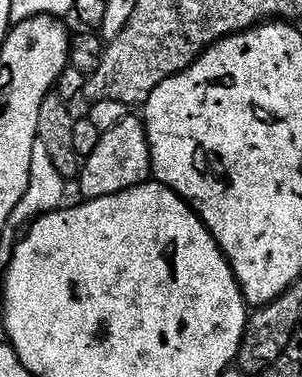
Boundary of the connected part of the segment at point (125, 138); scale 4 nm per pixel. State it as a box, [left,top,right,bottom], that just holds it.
[80,117,151,199]

